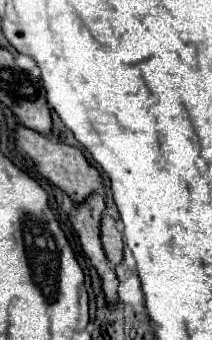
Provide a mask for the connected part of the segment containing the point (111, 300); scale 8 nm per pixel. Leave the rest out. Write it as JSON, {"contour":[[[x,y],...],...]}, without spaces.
{"contour":[[[94,193],[92,197],[88,197],[88,201],[78,205],[76,215],[72,217],[72,225],[80,237],[84,253],[88,255],[88,259],[92,261],[92,265],[96,267],[96,271],[102,279],[102,291],[106,295],[108,309],[116,309],[120,281],[108,263],[108,257],[102,247],[102,237],[100,237],[100,227],[102,227],[100,223],[102,223],[104,207],[106,207],[104,199],[98,193]]]}

